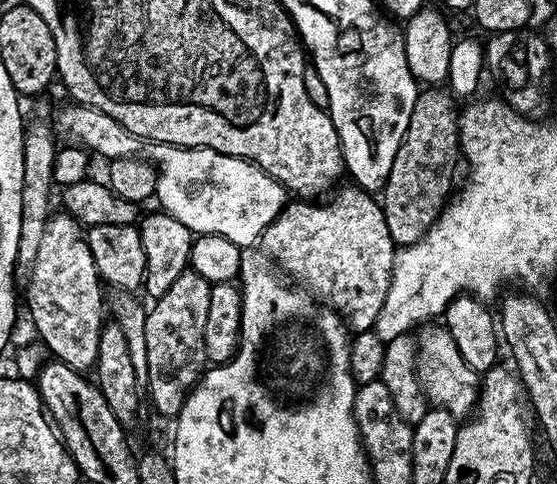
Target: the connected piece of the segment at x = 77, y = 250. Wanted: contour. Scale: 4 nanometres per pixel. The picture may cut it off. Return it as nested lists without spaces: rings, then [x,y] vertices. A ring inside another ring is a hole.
[[[67,214],[49,215],[45,229],[42,230],[38,254],[35,255],[27,276],[28,312],[32,315],[33,326],[36,327],[35,335],[46,345],[47,351],[55,359],[70,366],[75,372],[87,373],[95,369],[100,330],[106,323],[105,317],[103,318],[104,296],[100,293],[100,288],[102,289],[100,272],[94,266],[94,254],[90,254],[88,237],[79,221]]]

